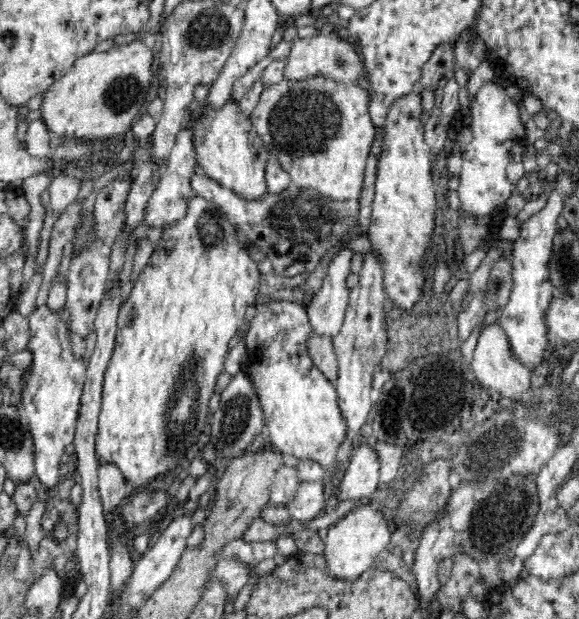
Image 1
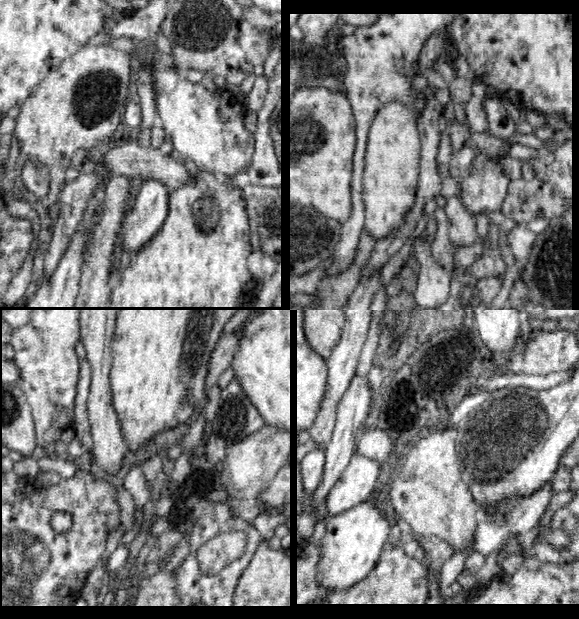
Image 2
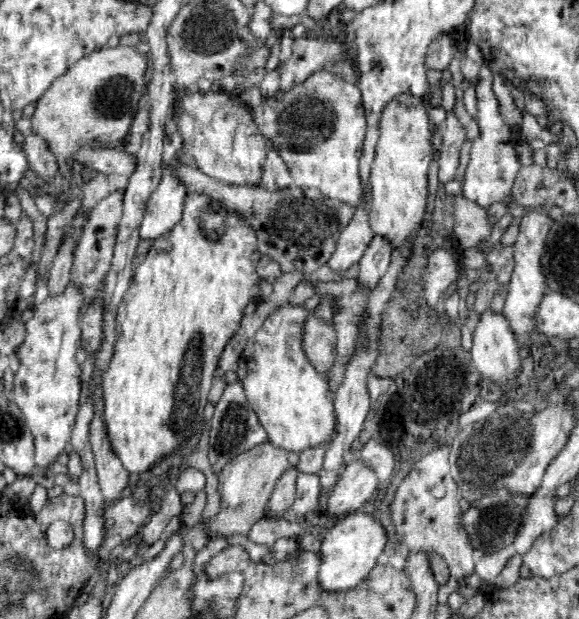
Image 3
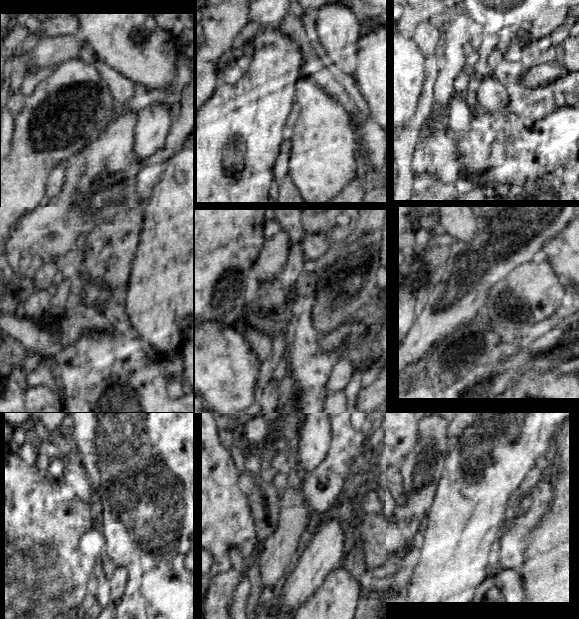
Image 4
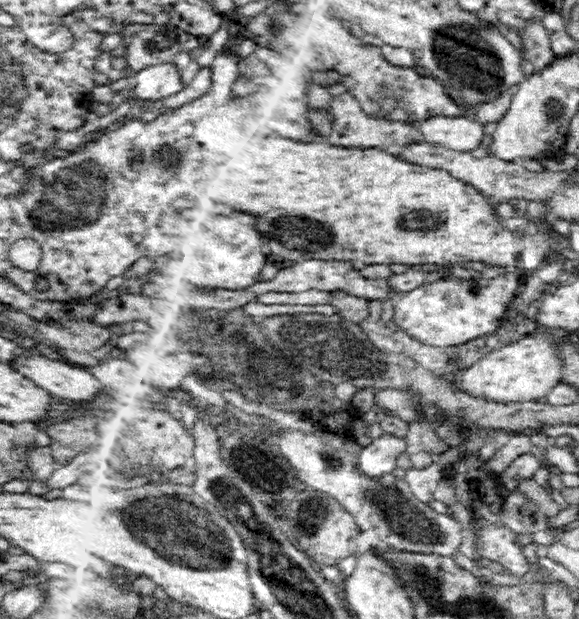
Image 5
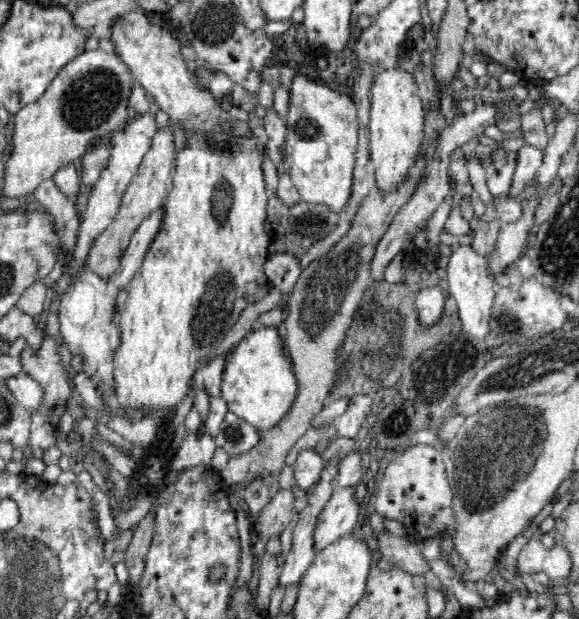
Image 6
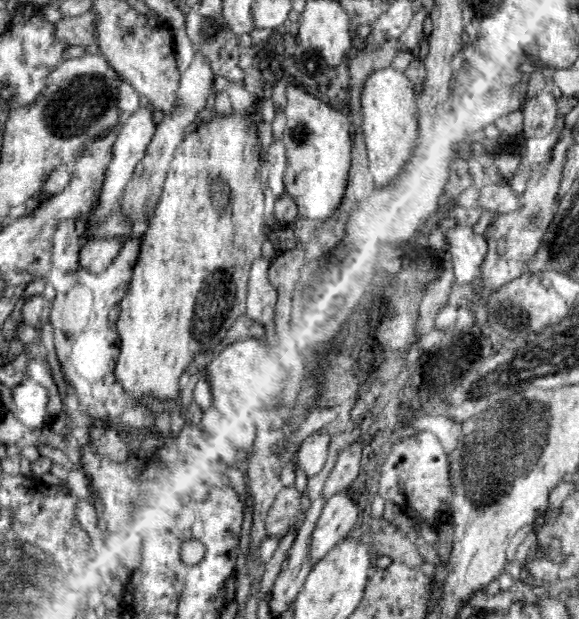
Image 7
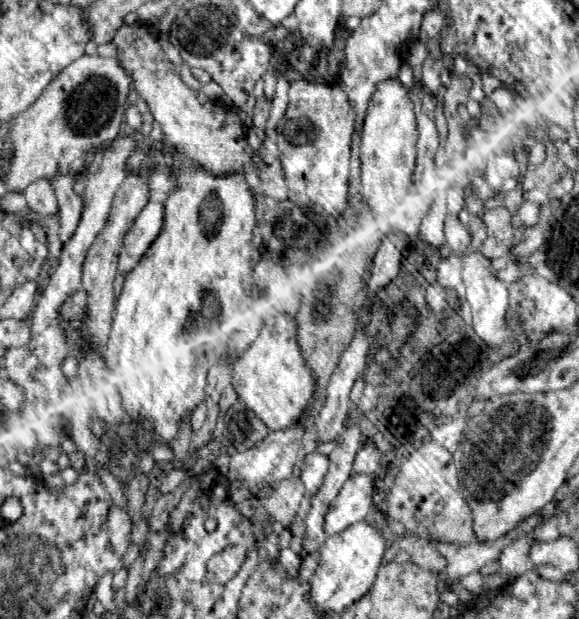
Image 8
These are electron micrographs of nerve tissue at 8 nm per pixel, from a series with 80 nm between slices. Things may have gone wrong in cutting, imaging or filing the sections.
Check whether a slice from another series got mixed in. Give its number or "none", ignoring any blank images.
none

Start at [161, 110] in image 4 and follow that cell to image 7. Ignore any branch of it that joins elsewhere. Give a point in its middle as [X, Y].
[129, 150]

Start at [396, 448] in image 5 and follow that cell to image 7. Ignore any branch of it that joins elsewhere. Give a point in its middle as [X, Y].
[469, 252]

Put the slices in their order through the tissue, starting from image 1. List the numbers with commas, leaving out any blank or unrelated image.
1, 3, 2, 8, 6, 7, 5, 4

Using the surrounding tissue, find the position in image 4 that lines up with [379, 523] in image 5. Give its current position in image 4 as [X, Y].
[532, 241]

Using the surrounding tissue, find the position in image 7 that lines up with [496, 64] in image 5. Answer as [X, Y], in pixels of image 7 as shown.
[77, 79]

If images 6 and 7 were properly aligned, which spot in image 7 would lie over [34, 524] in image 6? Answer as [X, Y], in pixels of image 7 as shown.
[29, 530]

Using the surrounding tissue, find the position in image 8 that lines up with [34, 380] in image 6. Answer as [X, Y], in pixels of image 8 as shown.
[27, 385]

